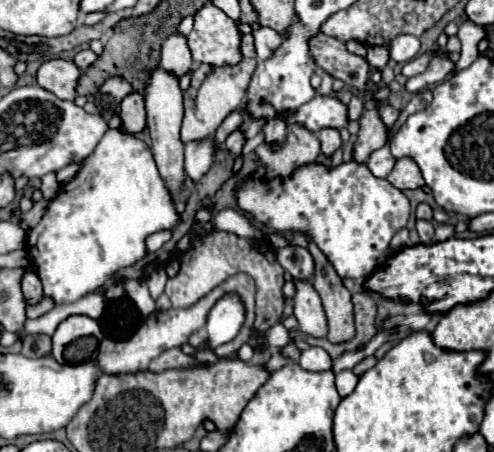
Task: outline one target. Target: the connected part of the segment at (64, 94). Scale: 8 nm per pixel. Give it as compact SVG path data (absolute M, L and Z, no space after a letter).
M48 60L38 68L38 84L62 100L74 100L80 70L74 60Z

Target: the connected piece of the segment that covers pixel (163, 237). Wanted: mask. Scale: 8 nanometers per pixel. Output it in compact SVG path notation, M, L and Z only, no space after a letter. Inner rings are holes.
M166 230L166 232L156 232L156 234L148 236L148 238L146 238L146 248L148 248L148 252L156 252L156 250L160 250L162 244L170 240L170 236L172 236L172 234L170 234L168 230Z

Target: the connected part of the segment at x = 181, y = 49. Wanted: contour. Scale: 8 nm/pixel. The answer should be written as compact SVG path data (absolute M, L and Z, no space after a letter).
M172 34L162 44L160 66L174 72L176 76L186 74L192 68L192 52L188 48L188 38L182 34Z

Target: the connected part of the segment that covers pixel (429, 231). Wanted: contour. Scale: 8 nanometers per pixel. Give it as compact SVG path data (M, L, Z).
M418 220L416 222L416 232L418 232L422 244L430 244L432 242L432 236L434 236L434 226L432 226L432 222Z

